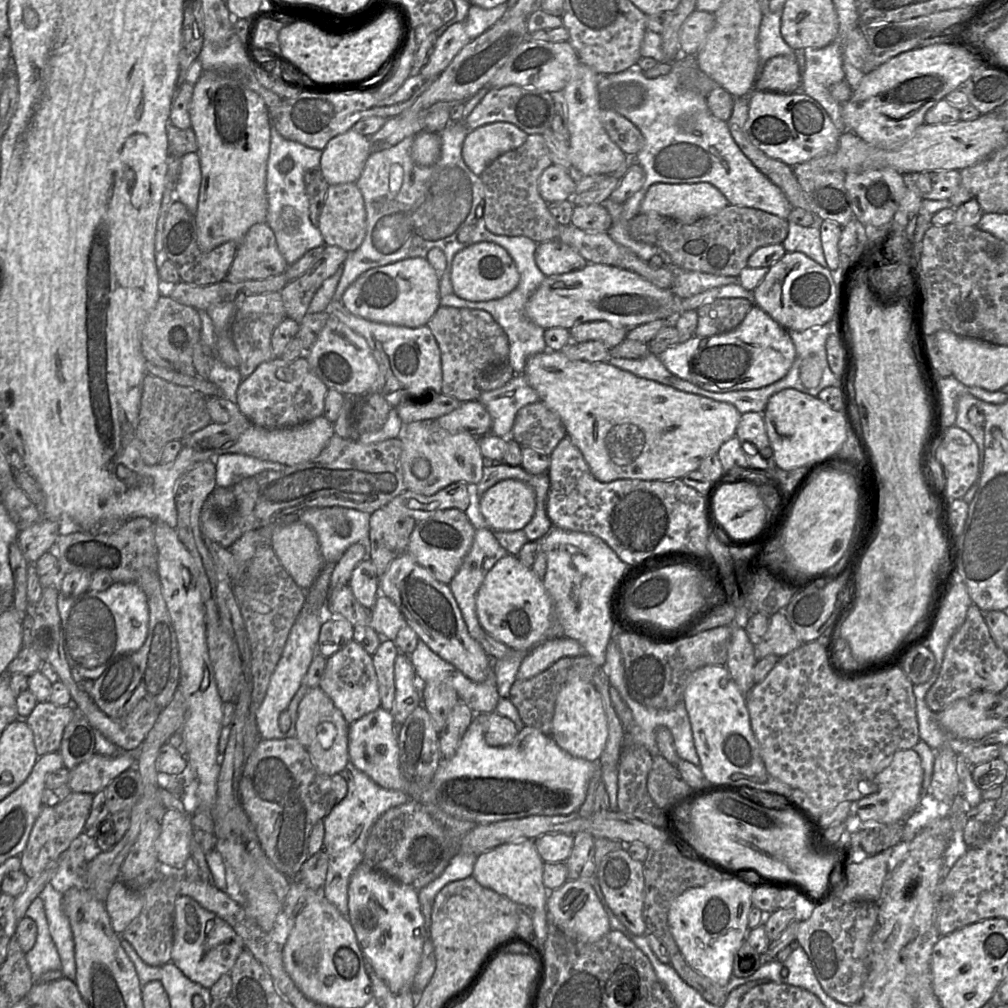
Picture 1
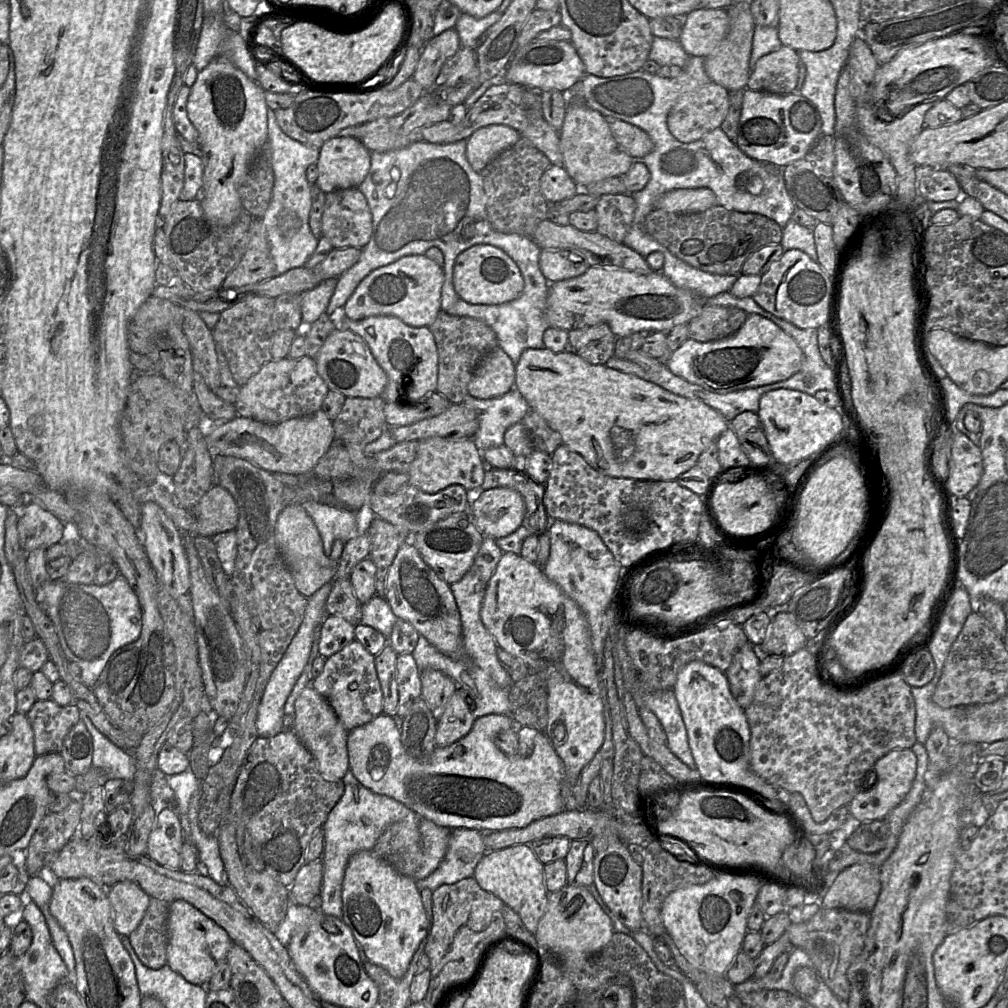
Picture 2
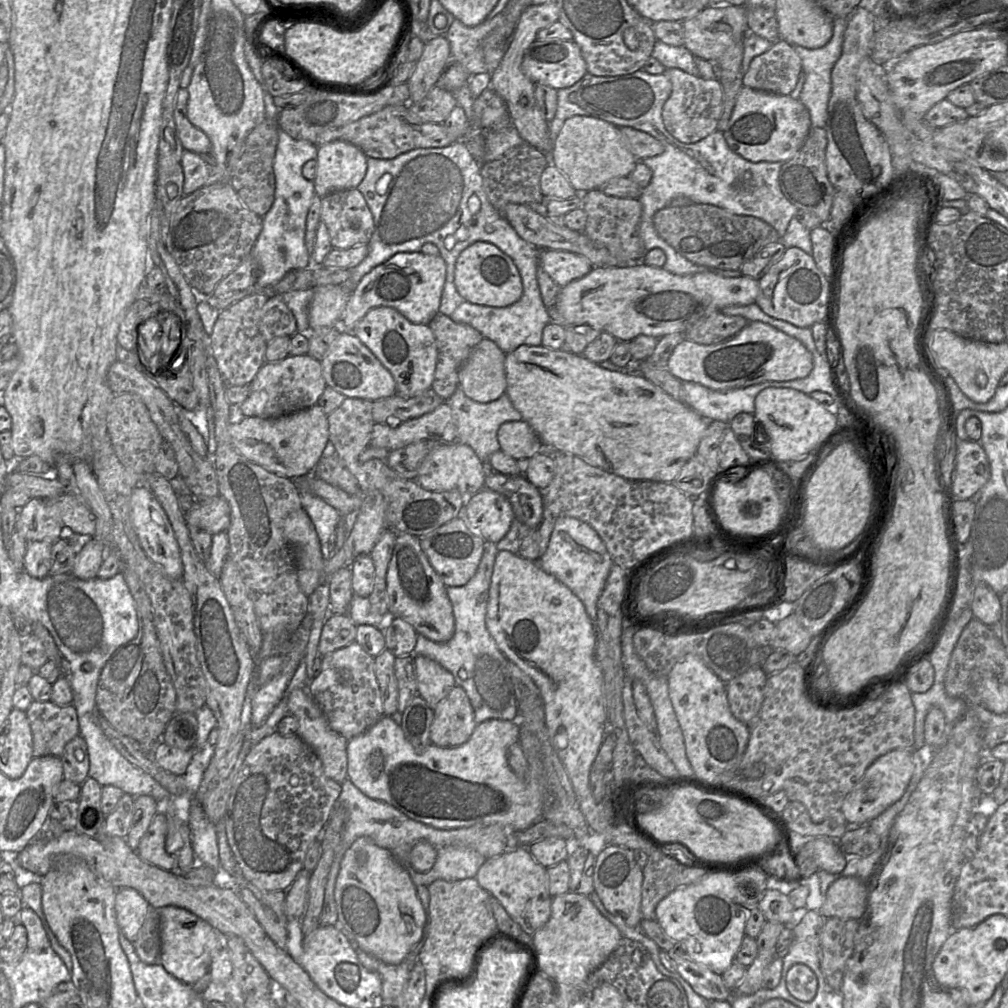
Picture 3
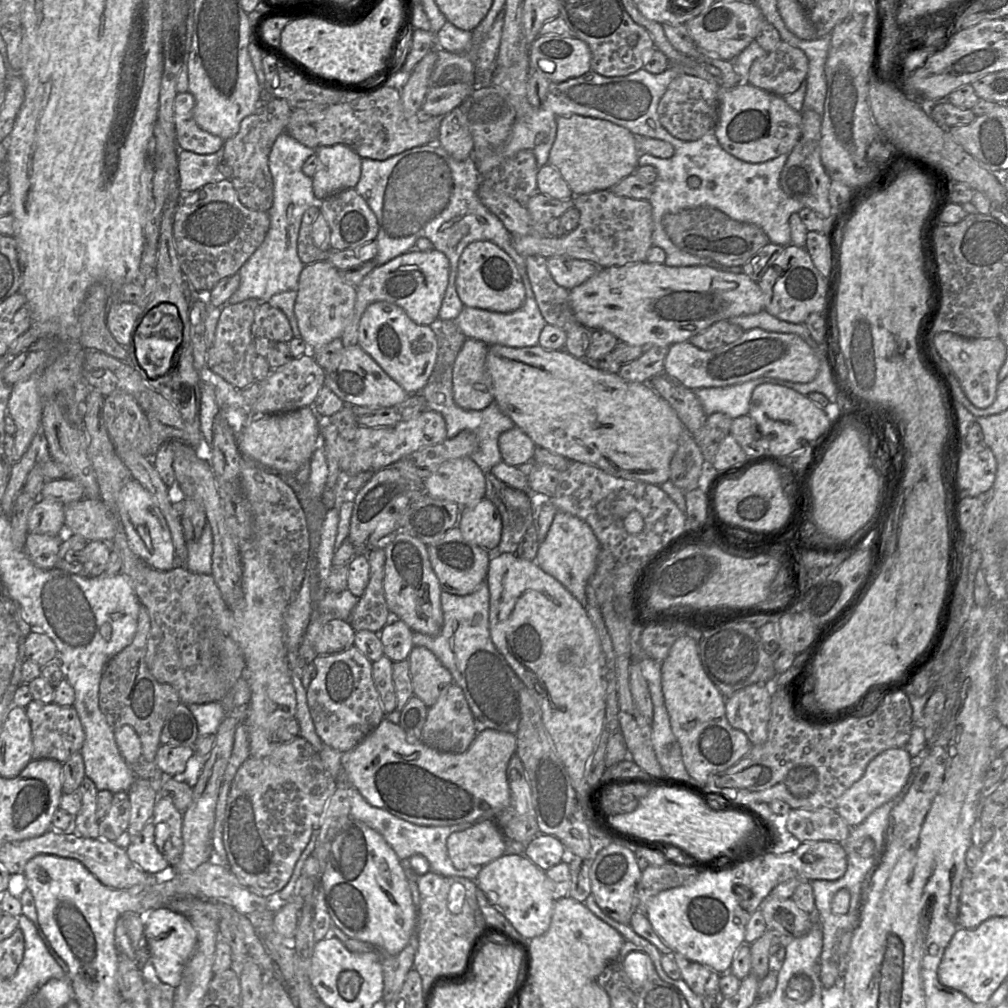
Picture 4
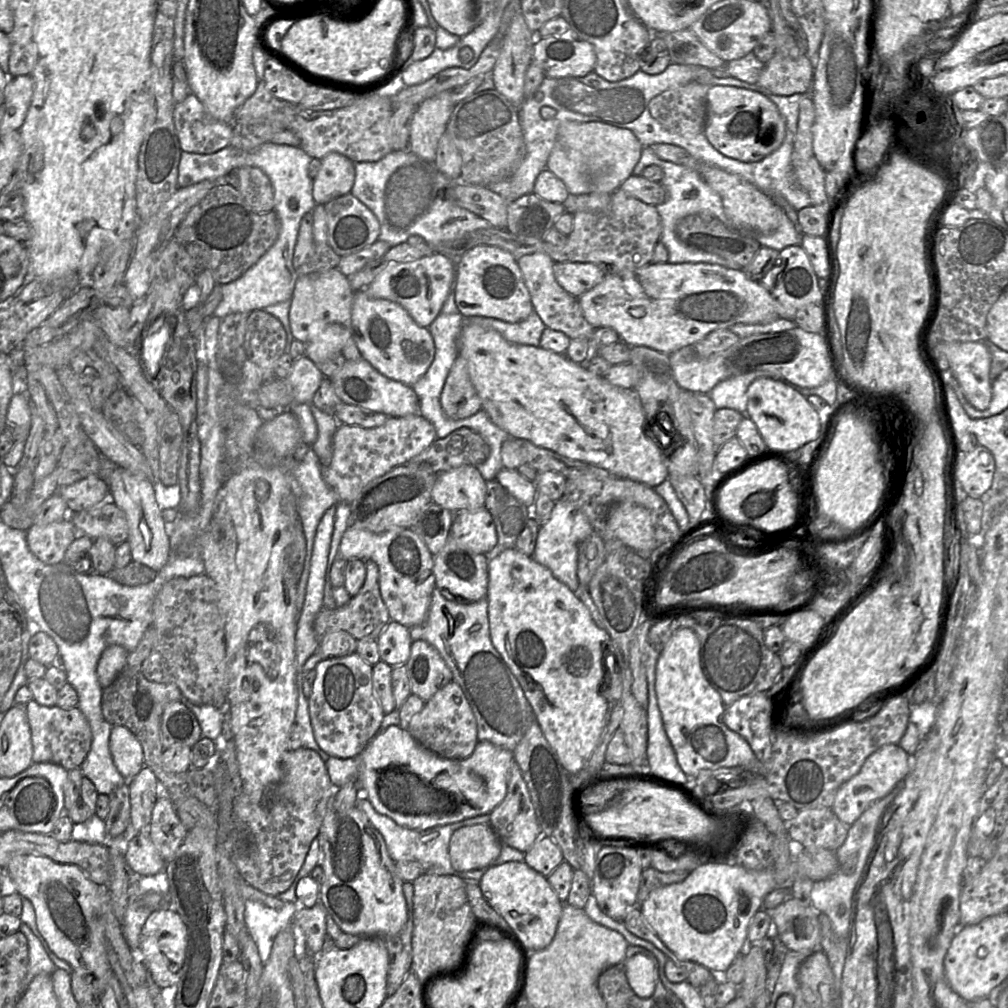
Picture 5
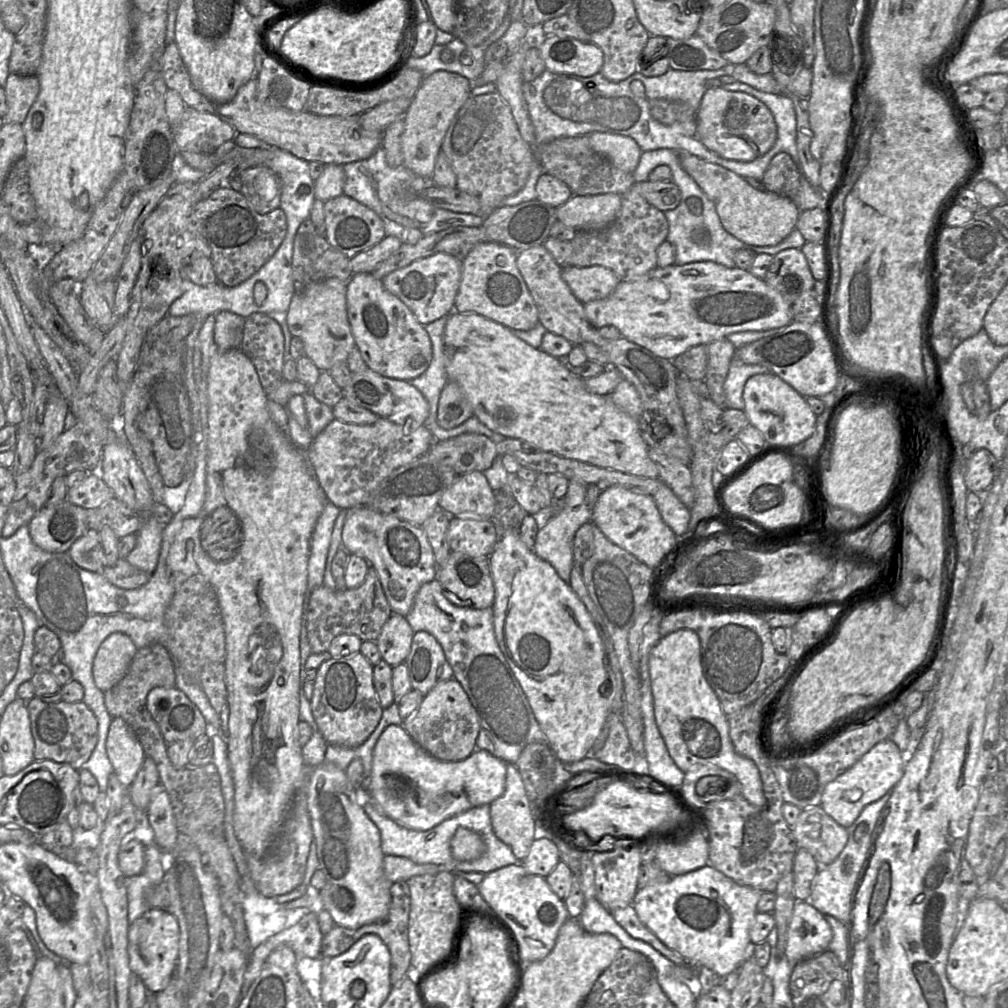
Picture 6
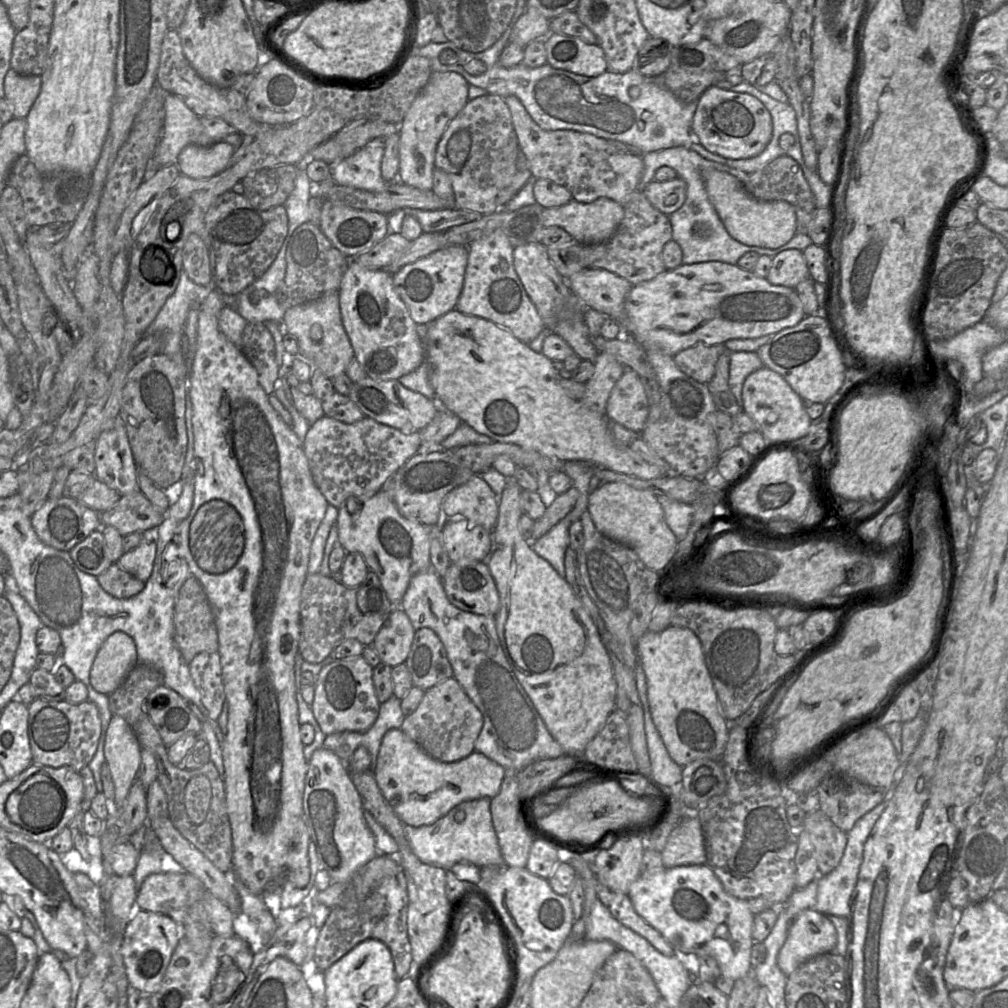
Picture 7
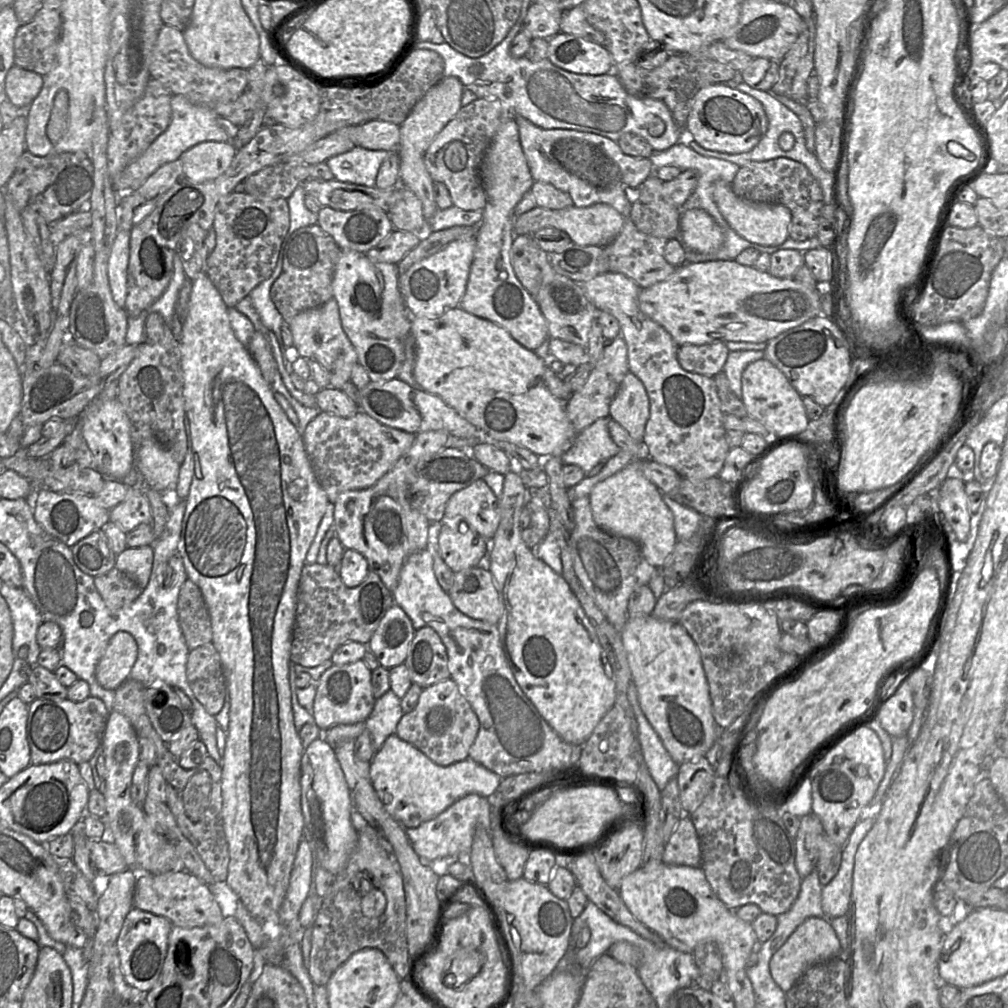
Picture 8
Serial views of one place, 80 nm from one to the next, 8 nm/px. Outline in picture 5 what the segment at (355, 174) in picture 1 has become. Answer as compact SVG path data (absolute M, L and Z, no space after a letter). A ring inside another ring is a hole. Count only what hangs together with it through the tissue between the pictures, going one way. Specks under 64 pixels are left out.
M337 152L329 153L321 159L321 168L313 179L313 199L324 205L350 193L354 181L354 162Z

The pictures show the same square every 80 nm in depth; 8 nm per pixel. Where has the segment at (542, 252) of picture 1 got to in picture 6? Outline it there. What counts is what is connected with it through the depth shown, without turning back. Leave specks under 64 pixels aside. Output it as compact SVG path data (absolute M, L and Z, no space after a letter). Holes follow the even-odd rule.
M604 266L561 267L561 275L574 296L583 304L608 297L620 282L620 278Z

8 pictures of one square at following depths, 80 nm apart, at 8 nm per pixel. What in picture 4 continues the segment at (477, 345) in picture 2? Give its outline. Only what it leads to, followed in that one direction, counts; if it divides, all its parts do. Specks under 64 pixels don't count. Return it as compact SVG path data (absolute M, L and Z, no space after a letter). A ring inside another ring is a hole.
M437 318L430 324L436 335L438 354L436 361L436 375L441 375L452 369L458 353L467 337L460 331L454 320L441 320Z

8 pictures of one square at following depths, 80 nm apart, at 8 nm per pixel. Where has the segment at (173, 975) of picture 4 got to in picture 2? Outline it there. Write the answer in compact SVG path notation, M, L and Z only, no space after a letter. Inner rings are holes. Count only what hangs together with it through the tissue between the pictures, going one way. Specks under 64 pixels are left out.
M184 900L170 904L167 925L167 965L189 983L205 986L217 967L227 961L232 939L222 927Z

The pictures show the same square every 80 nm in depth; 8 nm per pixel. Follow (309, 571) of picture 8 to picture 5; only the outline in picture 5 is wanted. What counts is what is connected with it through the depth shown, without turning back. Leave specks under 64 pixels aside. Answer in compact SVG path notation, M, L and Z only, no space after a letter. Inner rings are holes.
M372 561L366 562L366 578L359 592L352 596L345 605L334 609L322 608L314 621L314 632L318 641L336 631L346 631L357 641L361 639L377 640L380 633L390 621L388 609L382 599L379 586L379 568Z

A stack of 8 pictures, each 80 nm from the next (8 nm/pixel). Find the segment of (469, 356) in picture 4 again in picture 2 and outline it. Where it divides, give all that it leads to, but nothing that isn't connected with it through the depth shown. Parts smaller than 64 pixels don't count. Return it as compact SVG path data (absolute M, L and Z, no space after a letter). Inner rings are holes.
M499 346L479 363L468 384L468 394L477 399L500 397L514 387L515 365Z

